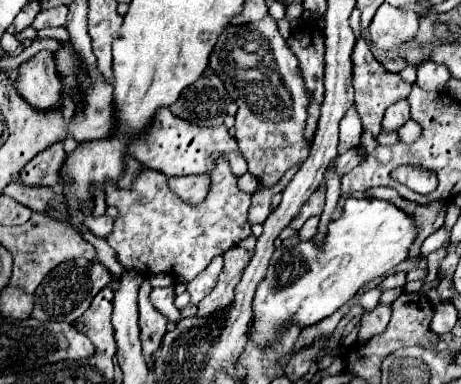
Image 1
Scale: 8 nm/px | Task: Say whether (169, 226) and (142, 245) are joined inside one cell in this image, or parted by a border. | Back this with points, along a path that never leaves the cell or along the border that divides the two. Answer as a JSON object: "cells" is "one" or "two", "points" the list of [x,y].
{"cells":"one","points":[[157,220],[148,242]]}

